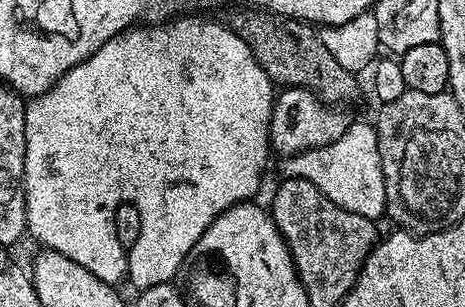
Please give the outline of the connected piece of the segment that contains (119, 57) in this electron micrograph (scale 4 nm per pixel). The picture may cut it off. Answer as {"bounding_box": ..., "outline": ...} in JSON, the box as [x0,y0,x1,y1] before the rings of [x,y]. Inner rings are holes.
{"bounding_box":[25,16,275,291],"outline":[[[177,16],[172,20],[162,21],[160,24],[149,24],[144,28],[130,28],[124,30],[121,34],[116,34],[111,40],[107,40],[107,44],[103,44],[103,48],[99,48],[99,52],[95,52],[87,60],[83,60],[75,68],[71,68],[65,73],[58,82],[53,85],[47,92],[37,95],[26,105],[25,119],[27,120],[27,148],[25,149],[25,203],[27,204],[27,234],[31,239],[34,238],[37,242],[42,242],[40,245],[46,250],[54,250],[63,256],[67,256],[67,260],[73,260],[77,264],[87,268],[89,272],[98,276],[105,283],[118,285],[124,278],[126,272],[132,284],[136,287],[136,291],[146,290],[147,288],[155,287],[156,284],[163,284],[172,281],[173,274],[180,268],[181,264],[190,257],[194,245],[198,242],[205,229],[207,229],[215,219],[227,208],[231,208],[240,202],[248,202],[256,199],[258,196],[257,189],[261,186],[261,177],[265,174],[265,157],[270,157],[271,147],[269,145],[269,121],[271,120],[271,112],[273,111],[273,100],[275,97],[275,84],[267,76],[267,72],[263,72],[263,68],[259,68],[259,64],[255,60],[255,56],[251,52],[251,48],[247,48],[245,41],[230,30],[228,25],[217,22],[204,22],[201,18],[181,18],[185,16]],[[131,205],[138,209],[140,230],[139,237],[135,240],[135,244],[126,249],[118,239],[117,228],[117,210],[120,206]]]}

